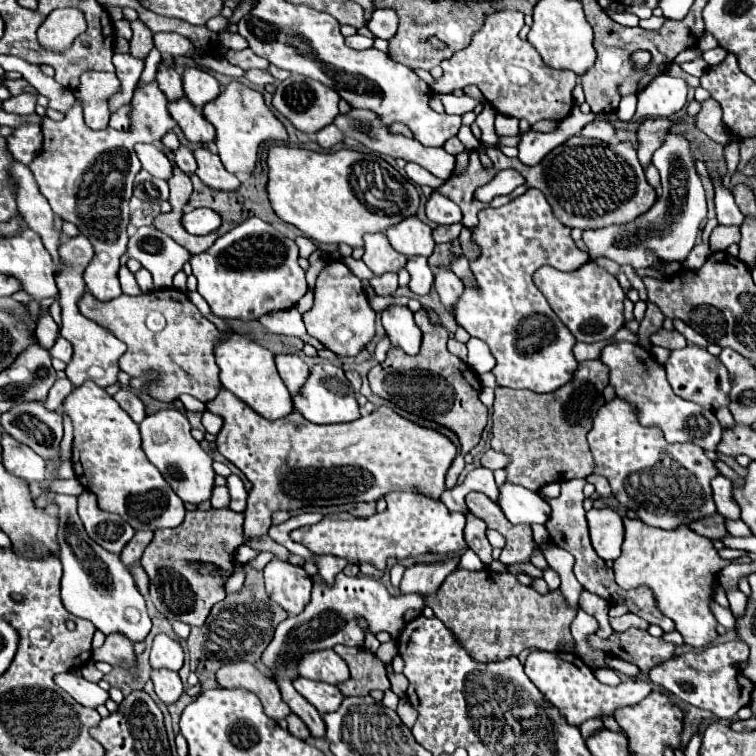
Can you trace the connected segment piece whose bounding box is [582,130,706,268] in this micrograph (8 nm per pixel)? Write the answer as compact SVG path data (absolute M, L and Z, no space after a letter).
M668 130L664 136L664 144L654 152L652 164L658 168L660 178L662 178L662 196L658 198L656 206L652 206L652 210L648 210L646 214L642 214L640 218L636 218L634 224L628 226L608 226L608 230L600 228L600 230L586 230L582 234L584 244L588 246L588 254L592 260L608 256L610 260L618 262L618 264L630 264L634 268L648 268L656 262L682 262L688 252L692 250L696 236L698 236L698 226L700 222L706 218L706 196L704 196L704 188L702 188L702 180L696 174L696 158L694 158L694 148L692 144L678 132Z

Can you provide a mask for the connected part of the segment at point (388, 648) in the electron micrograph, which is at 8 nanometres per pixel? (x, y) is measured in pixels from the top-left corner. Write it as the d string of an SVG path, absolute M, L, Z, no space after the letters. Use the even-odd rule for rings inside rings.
M386 642L378 648L378 658L384 662L384 664L390 664L390 660L394 658L394 654L398 652L398 646L396 642Z

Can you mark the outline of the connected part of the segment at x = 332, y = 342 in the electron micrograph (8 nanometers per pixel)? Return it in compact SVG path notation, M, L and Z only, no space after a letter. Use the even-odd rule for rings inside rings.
M330 260L320 272L314 292L314 306L302 314L308 334L338 356L358 356L376 336L376 312L362 290L360 278L354 276L340 260Z

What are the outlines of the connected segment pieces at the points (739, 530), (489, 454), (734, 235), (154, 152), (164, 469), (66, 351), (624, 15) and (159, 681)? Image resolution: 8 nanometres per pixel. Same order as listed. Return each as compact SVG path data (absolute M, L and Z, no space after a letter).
M728 520L728 528L732 536L750 536L752 534L752 530L742 520Z
M486 450L484 456L482 456L482 466L484 468L490 468L490 470L498 470L498 468L504 468L508 464L508 458L500 452L494 452L494 450Z
M718 224L712 230L712 238L710 238L710 250L726 250L730 244L736 244L740 240L740 228L738 226L722 226Z
M140 144L136 146L138 160L142 162L142 168L162 180L168 180L172 176L172 162L164 156L164 152L154 144Z
M176 408L150 414L140 422L140 434L142 434L142 450L154 462L154 466L162 472L170 488L184 502L200 504L204 500L210 500L214 490L214 478L216 478L216 472L212 468L212 458L192 438L190 422L186 420L184 414L180 414Z
M58 336L56 344L50 348L50 354L52 354L54 358L60 358L60 360L64 360L64 362L70 362L70 358L72 358L72 344L70 344L66 338Z
M626 11L621 13L609 12L608 15L614 22L625 27L636 27L639 24L639 18Z
M158 670L158 672L152 672L152 682L154 682L154 690L158 694L158 698L170 706L174 704L182 694L184 694L184 686L182 686L182 680L176 672L170 672L170 670Z

